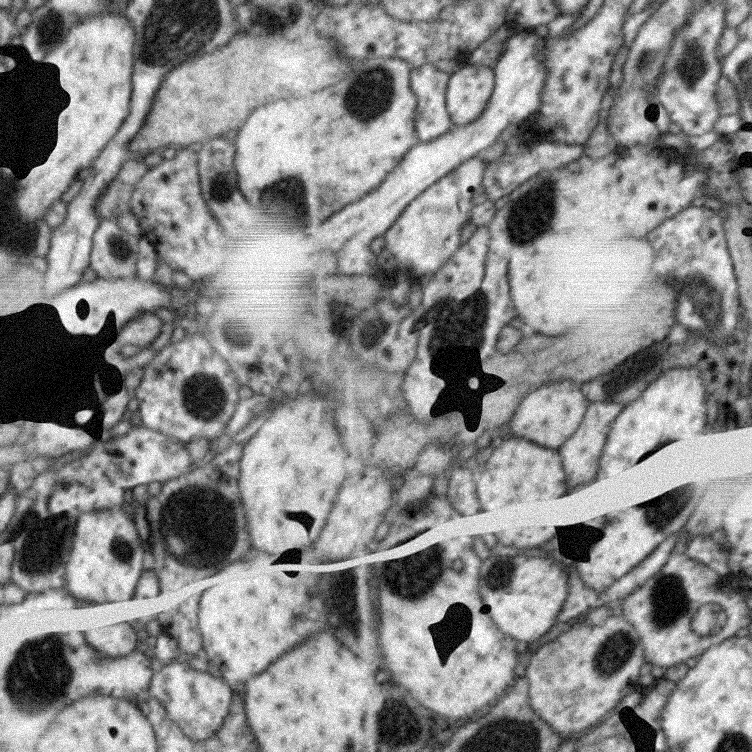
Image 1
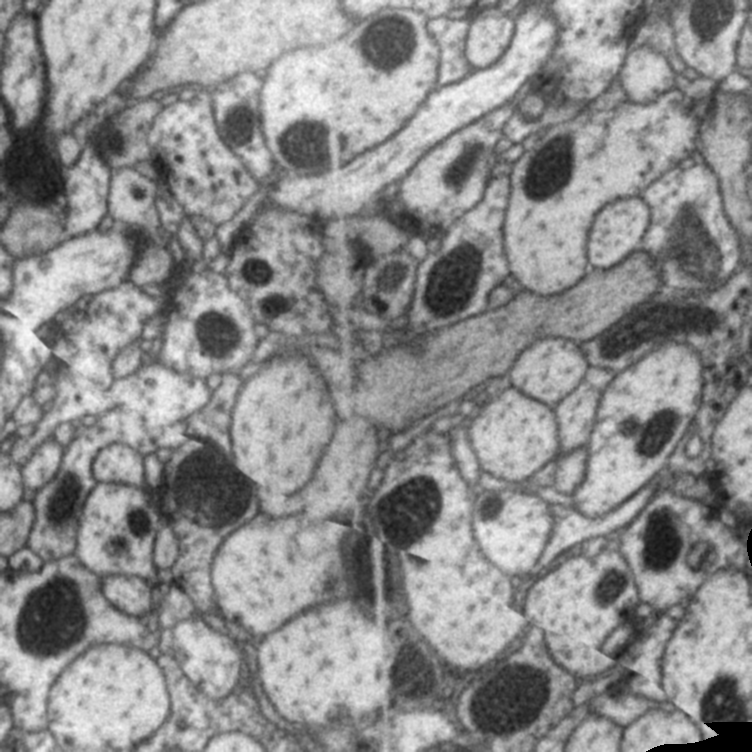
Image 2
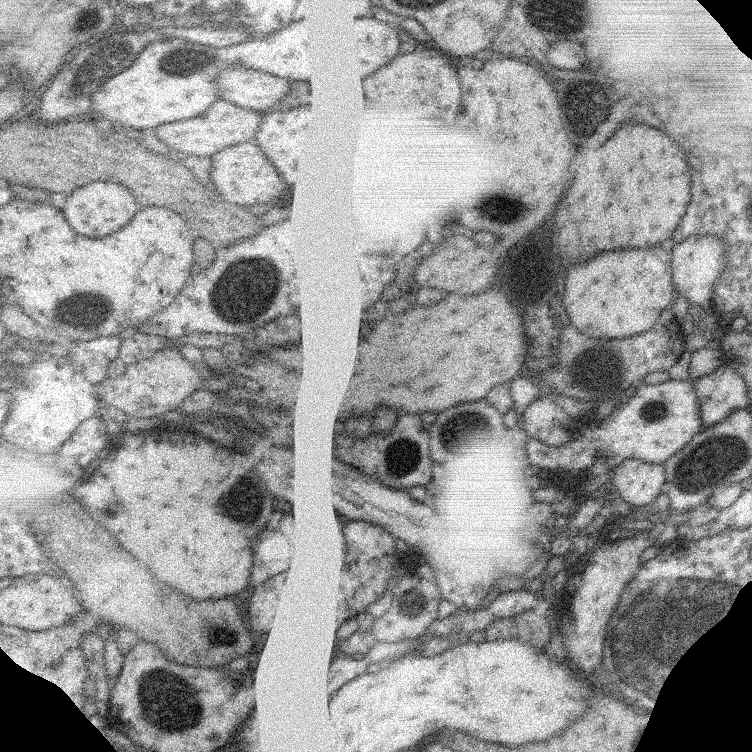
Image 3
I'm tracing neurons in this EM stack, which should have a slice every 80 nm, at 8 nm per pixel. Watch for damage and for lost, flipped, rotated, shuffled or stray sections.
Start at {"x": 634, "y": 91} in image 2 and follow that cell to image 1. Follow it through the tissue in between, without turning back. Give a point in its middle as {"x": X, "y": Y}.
{"x": 633, "y": 121}

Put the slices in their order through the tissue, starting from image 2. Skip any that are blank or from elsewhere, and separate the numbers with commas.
2, 1, 3

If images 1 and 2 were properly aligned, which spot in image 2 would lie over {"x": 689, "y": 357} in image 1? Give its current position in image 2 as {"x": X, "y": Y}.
{"x": 689, "y": 321}

